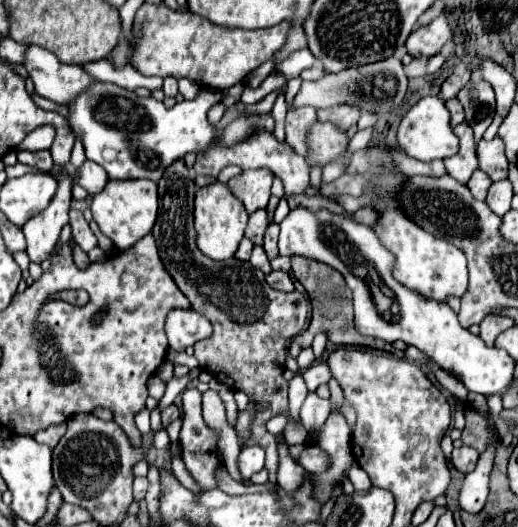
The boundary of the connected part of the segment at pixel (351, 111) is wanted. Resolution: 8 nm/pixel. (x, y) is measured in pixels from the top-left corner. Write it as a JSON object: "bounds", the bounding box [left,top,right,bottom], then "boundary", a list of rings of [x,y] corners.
{"bounds":[317,106,361,132],"boundary":[[[335,106],[335,108],[327,108],[327,110],[317,110],[319,120],[323,122],[333,122],[341,132],[347,132],[353,124],[357,124],[361,112],[355,106]]]}

